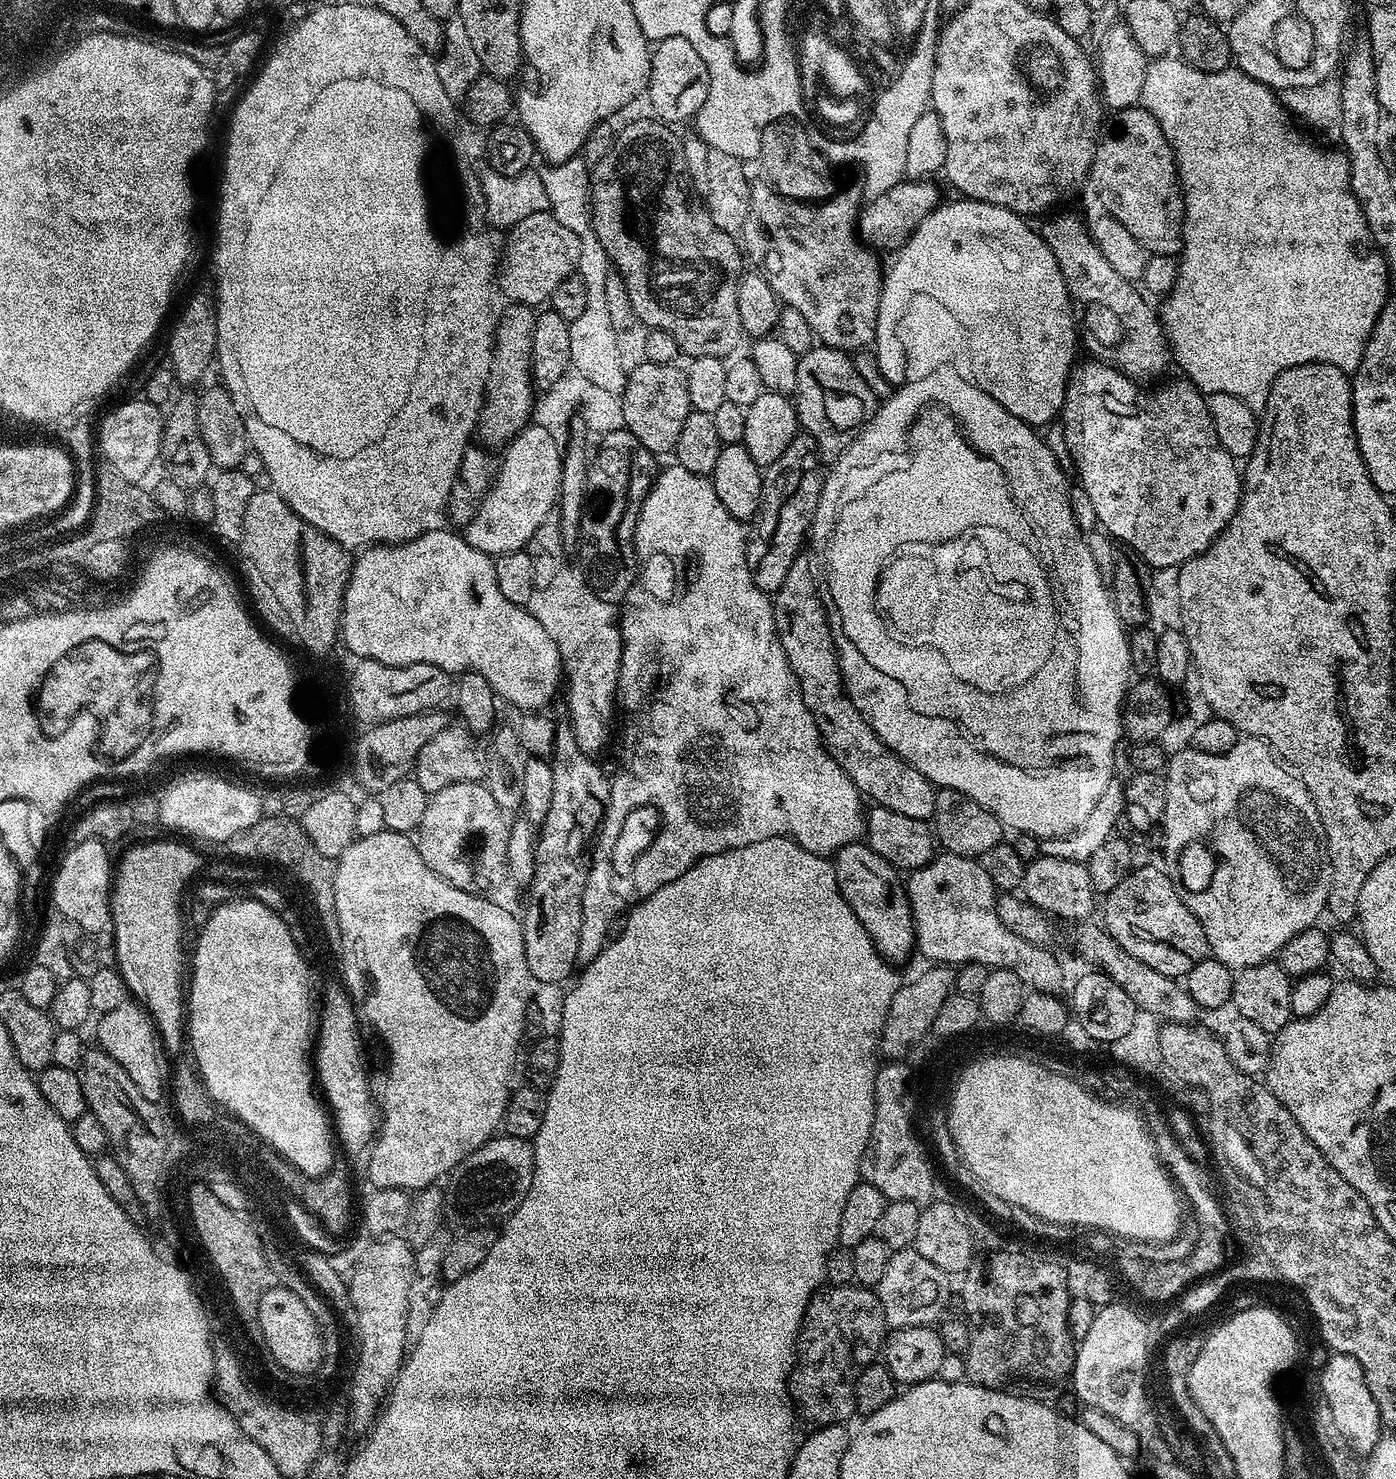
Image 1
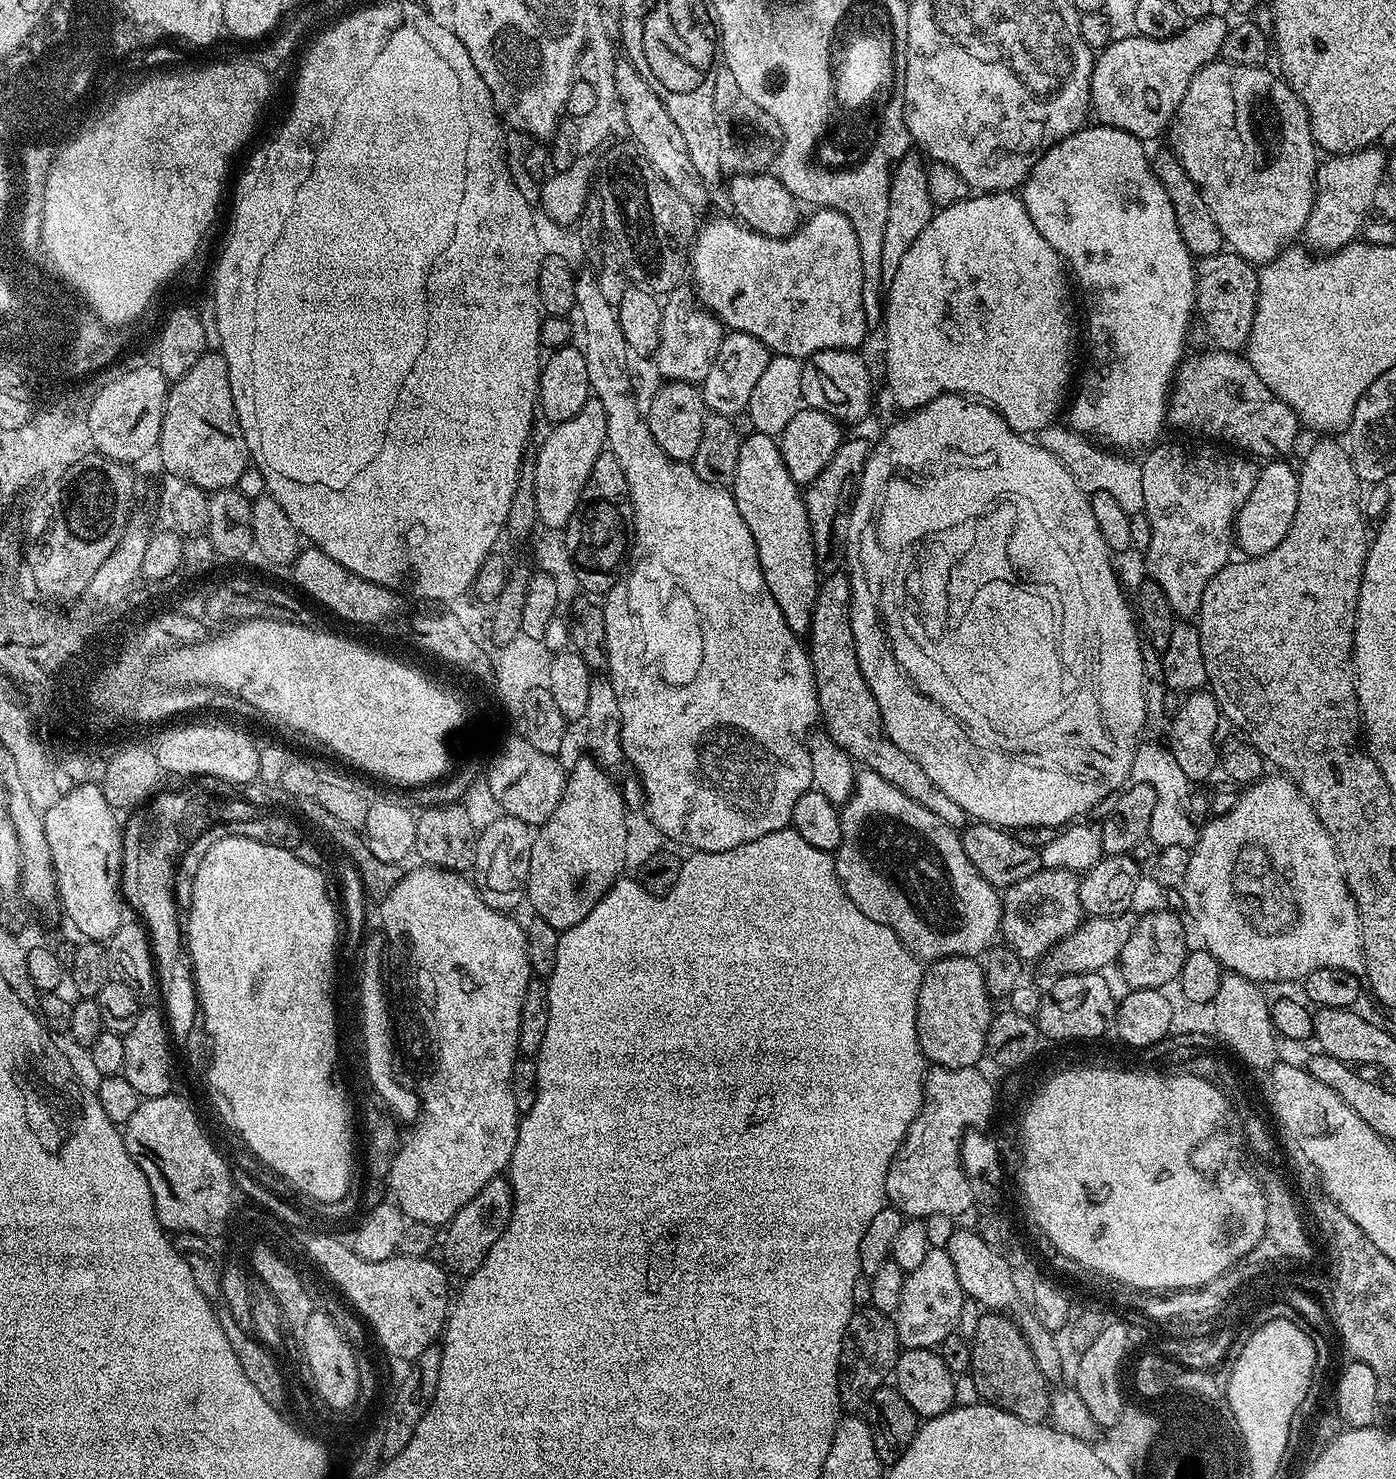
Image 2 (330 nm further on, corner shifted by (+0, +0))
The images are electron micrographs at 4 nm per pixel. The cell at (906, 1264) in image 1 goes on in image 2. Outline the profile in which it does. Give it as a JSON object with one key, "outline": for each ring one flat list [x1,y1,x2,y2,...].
{"outline":[[932,1248,926,1254,925,1260,912,1272,907,1273,902,1286,902,1302,898,1302,898,1310,894,1314,896,1333,901,1345,909,1348,935,1349,950,1333,957,1331,960,1323,960,1315,963,1312,966,1297,962,1286,958,1282,958,1270,954,1270,954,1262,950,1254,943,1248]]}

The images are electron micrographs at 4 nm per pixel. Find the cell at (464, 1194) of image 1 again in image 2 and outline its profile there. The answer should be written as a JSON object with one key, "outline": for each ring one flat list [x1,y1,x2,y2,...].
{"outline":[[503,1175,495,1176,490,1182,486,1182,486,1186,482,1186,482,1190,478,1190,478,1194,474,1194,474,1198,470,1198,470,1202,466,1202,466,1206,462,1206,458,1214,454,1214,455,1224,452,1226,451,1235,448,1236,448,1247,442,1257,443,1263,453,1273,456,1271,460,1278,467,1278,478,1270,486,1254,490,1254,490,1246,494,1246,494,1242,502,1238,512,1217,515,1201,512,1183]]}

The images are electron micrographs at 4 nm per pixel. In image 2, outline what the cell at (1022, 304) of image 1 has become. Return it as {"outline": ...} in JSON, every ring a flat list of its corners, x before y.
{"outline":[[1015,191,972,194,966,200,940,208,903,255,894,280,886,287,886,303,882,308,884,376,888,379,893,402,904,408,900,410,915,410,929,404,935,396,959,392,991,404,1015,432,1040,434,1051,429,1057,423,1055,420,1060,407,1061,412,1065,407,1066,397,1069,395,1068,383,1072,380,1072,359,1076,356,1076,332,1072,329,1072,300,1068,297,1067,279,1069,277,1066,275,1064,261,1054,250,1054,246,1050,246,1050,242,1046,242,1046,238,1038,234,1038,226,1034,226,1023,199]]}

